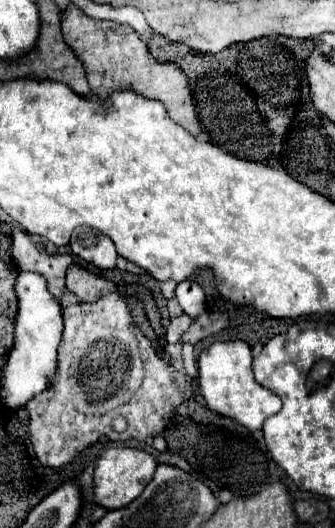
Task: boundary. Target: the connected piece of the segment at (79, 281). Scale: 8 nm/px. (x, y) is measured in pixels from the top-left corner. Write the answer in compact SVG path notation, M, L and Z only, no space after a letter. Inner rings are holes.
M72 264L66 274L66 288L70 292L74 292L82 302L96 302L98 298L114 292L116 284L112 280L100 278L100 276L90 274L88 270Z

